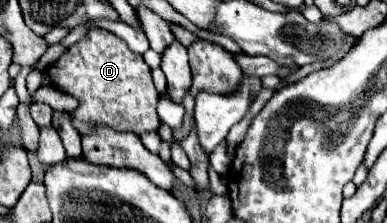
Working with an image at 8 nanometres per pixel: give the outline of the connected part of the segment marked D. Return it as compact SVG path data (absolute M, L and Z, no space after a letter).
M91 29L85 39L71 45L65 55L53 63L47 77L81 101L79 109L73 111L73 125L83 135L93 125L107 125L115 131L133 131L137 135L159 129L157 99L159 93L151 79L151 69L139 53L133 53L123 39L105 29Z

